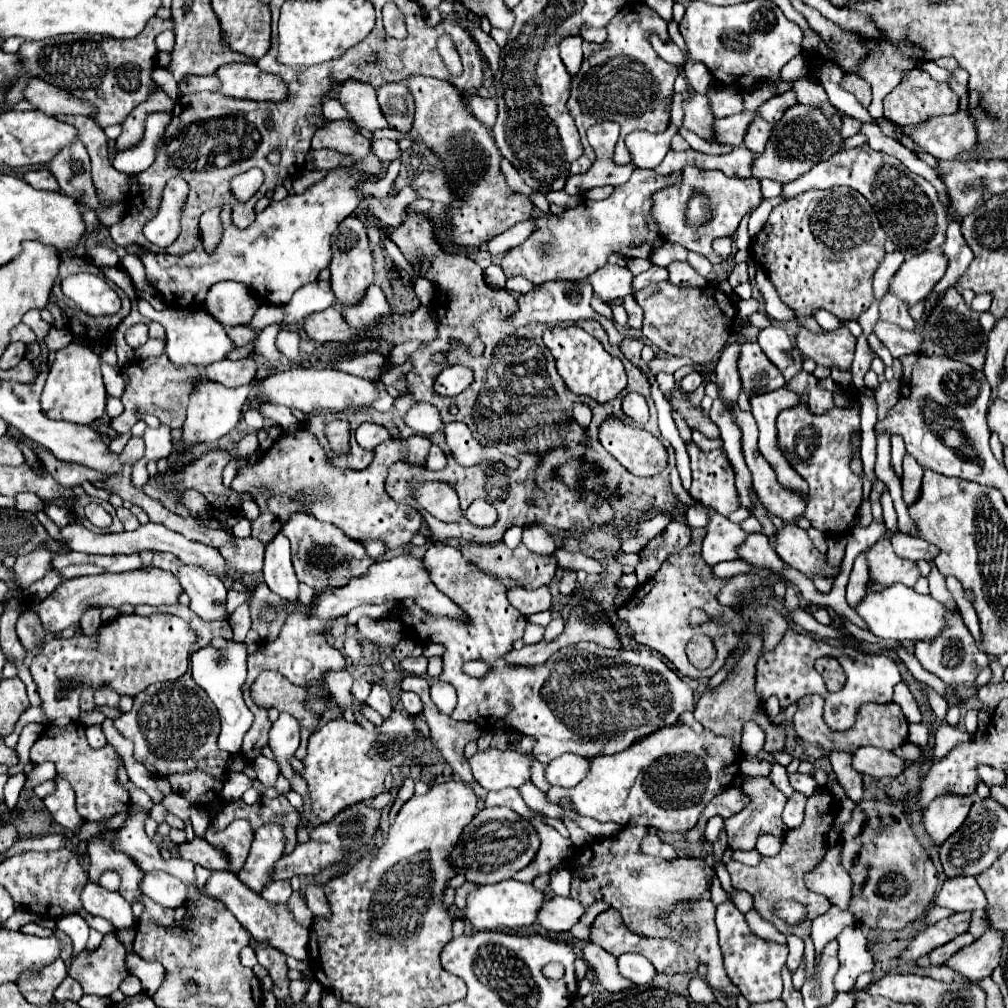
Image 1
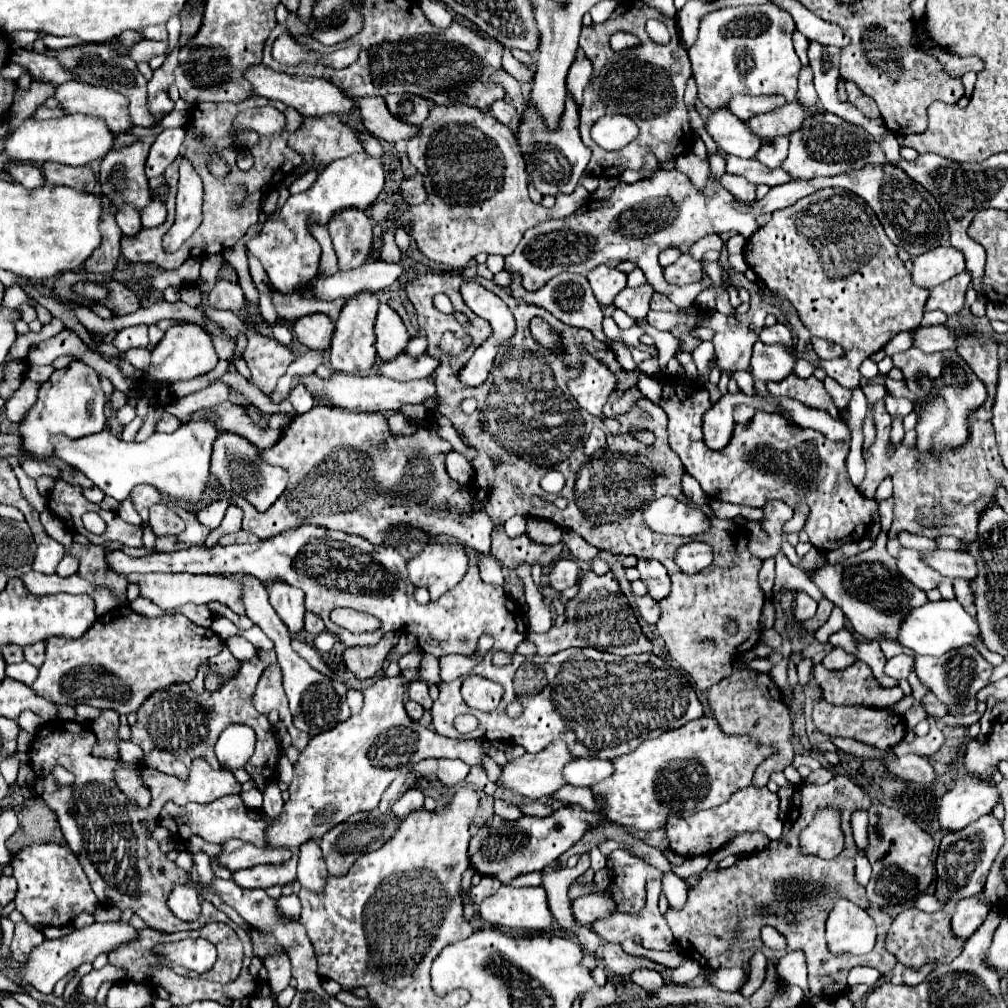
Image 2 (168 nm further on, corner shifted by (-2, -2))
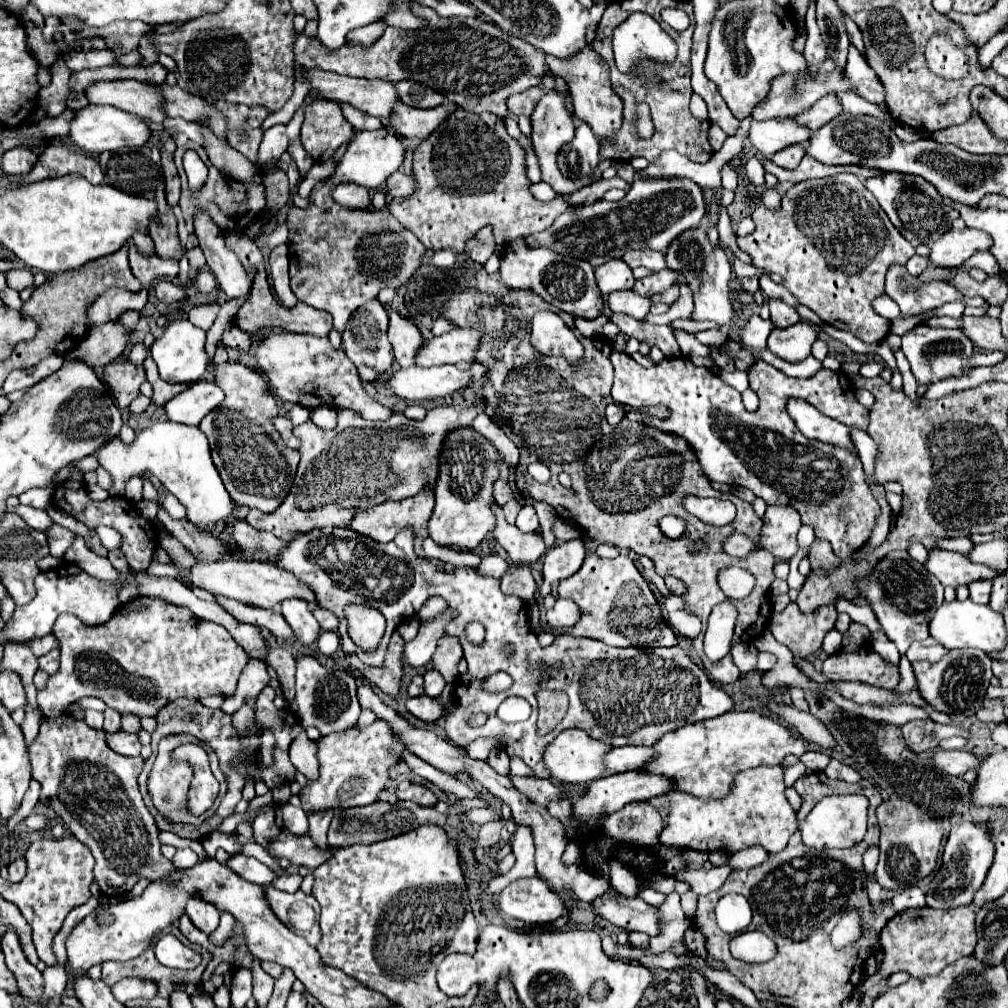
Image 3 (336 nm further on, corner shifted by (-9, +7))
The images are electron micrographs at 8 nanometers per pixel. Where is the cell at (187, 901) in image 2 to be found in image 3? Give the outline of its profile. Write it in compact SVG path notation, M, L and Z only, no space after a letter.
M191 896L191 898L189 898L189 902L187 902L187 906L185 906L185 912L187 912L187 916L191 918L191 922L193 922L199 930L203 930L203 932L207 932L207 934L211 934L211 932L217 928L217 924L219 924L219 910L215 910L213 904L205 902L205 900L199 898L199 896Z

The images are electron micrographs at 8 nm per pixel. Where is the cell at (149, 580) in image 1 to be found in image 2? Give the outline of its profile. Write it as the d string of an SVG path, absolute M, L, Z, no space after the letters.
M146 573L146 575L128 575L130 583L140 583L140 595L150 599L162 609L174 609L186 603L198 603L198 605L208 605L208 603L222 603L230 607L236 615L244 615L244 603L242 603L242 585L236 579L222 577L222 575L190 575L190 573L178 573L178 575L166 575L166 573Z

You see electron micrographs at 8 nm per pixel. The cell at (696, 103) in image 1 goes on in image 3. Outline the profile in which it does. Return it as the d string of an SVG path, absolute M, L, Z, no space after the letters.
M773 118L773 120L751 120L751 128L747 134L747 144L759 150L761 154L767 154L765 158L771 158L773 152L783 150L789 144L803 144L809 140L809 130L805 126L797 126L791 122L791 118Z

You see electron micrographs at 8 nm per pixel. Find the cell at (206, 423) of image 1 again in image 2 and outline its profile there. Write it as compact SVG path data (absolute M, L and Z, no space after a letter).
M202 419L180 425L174 433L154 433L142 443L126 443L104 429L82 439L68 439L58 435L54 437L54 445L56 457L78 467L96 487L100 487L116 501L124 501L136 485L146 483L174 501L180 501L188 507L198 507L202 505L210 485L208 467L216 433L218 427L212 421Z

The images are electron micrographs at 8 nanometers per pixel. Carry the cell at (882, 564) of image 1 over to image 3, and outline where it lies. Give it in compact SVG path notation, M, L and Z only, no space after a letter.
M929 550L929 558L925 562L925 568L937 576L937 580L943 586L957 588L959 584L969 584L979 578L993 578L997 570L989 570L987 566L977 566L969 562L959 552L947 552L947 550Z

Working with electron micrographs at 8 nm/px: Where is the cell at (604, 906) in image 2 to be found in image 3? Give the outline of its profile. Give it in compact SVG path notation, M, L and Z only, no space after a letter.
M603 894L591 902L593 912L607 922L625 928L625 930L637 930L645 932L649 936L655 936L659 932L659 918L655 912L655 906L645 904L639 896L627 898L621 894Z

